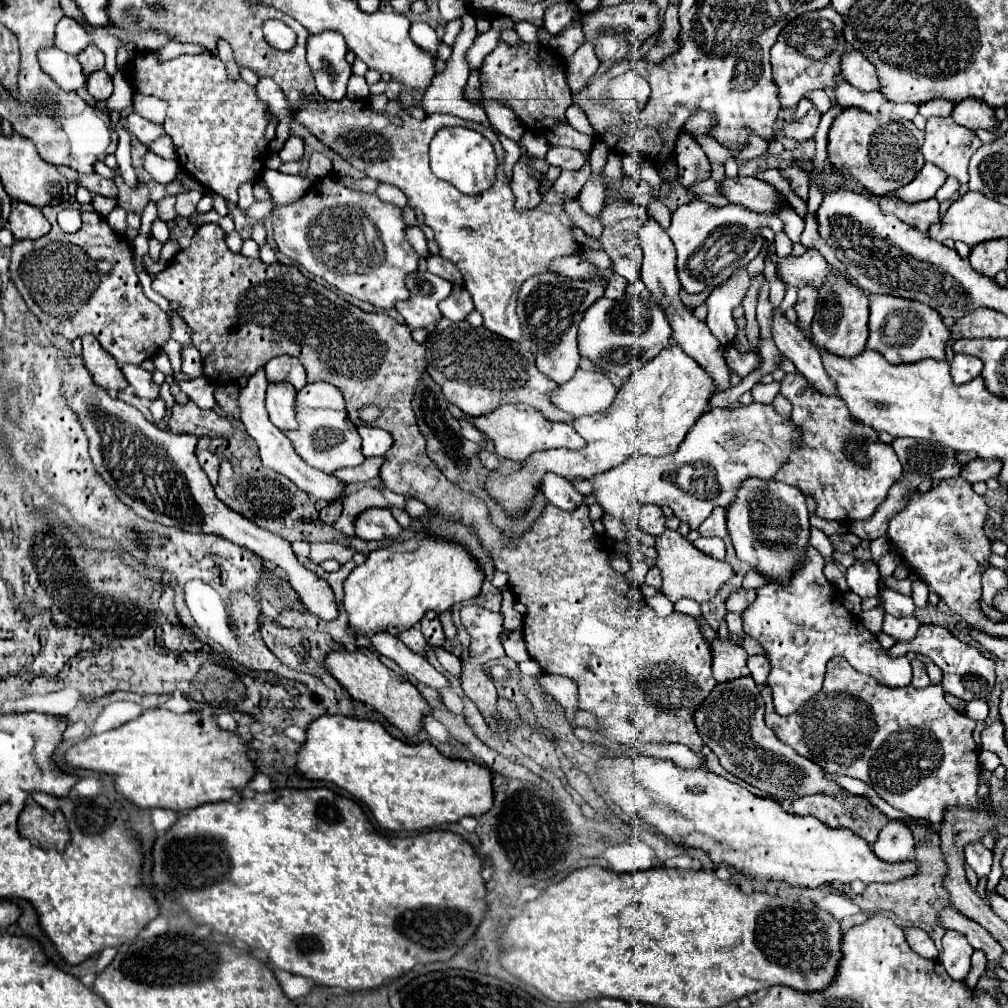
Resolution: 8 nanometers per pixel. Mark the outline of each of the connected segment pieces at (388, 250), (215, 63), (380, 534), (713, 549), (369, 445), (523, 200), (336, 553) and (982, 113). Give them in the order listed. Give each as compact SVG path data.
M332 170L328 176L314 180L308 192L298 202L288 206L276 206L272 218L274 240L284 256L304 266L310 274L324 278L330 286L336 286L344 294L370 302L374 308L390 310L396 306L396 302L408 300L410 292L406 288L406 278L408 274L418 270L420 256L406 240L408 224L402 216L402 210L398 206L382 202L376 192L364 194L354 188L348 188L344 184L344 178L346 174Z
M154 50L136 52L124 66L132 90L146 96L158 96L168 104L164 130L172 136L180 170L200 182L206 190L220 194L226 202L238 202L238 188L244 182L256 182L264 172L264 162L270 152L270 142L264 138L268 126L268 106L258 98L256 88L246 84L242 78L230 80L226 64L216 54L182 54L172 60L160 60Z
M372 508L356 518L356 536L362 540L398 538L402 534L400 524L394 520L390 508Z
M700 536L698 540L694 540L694 546L716 560L724 560L724 556L726 556L726 548L720 538L702 538Z
M360 426L358 428L362 436L362 453L364 456L384 456L386 450L392 446L392 436L386 430L380 430L376 426Z
M524 154L520 160L514 164L514 174L512 174L512 192L516 196L516 208L534 208L542 202L542 196L538 192L540 184L538 178L534 176L534 166L530 164L532 156Z
M328 542L328 544L310 544L308 558L312 562L316 562L316 564L320 564L324 560L330 560L330 558L344 564L344 562L348 562L352 558L352 554L354 554L354 550L350 550L350 548L342 546L342 544L336 544L336 542Z
M962 100L960 104L954 106L952 118L956 124L966 126L970 130L978 128L998 128L998 120L994 118L994 108L988 108L984 100Z

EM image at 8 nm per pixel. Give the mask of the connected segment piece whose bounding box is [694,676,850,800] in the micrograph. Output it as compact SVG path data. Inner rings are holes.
M750 676L716 684L700 708L696 708L694 724L704 744L718 756L722 768L774 798L796 800L800 796L828 794L834 800L846 800L850 796L838 782L828 780L818 764L800 756L794 748L788 748L788 744L776 740L776 734L764 724L764 700ZM762 746L770 748L772 754L758 750Z

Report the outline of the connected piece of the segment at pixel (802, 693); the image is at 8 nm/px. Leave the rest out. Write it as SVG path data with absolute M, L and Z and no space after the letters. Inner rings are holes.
M810 548L806 566L794 574L788 586L768 582L758 588L756 600L742 614L744 632L766 648L766 656L772 664L766 684L774 692L774 708L780 716L796 712L820 692L826 664L834 656L844 656L858 672L874 676L890 688L908 686L912 680L908 658L892 658L886 654L876 636L864 628L860 618L842 606L844 592L824 578L822 568L824 558L818 550Z

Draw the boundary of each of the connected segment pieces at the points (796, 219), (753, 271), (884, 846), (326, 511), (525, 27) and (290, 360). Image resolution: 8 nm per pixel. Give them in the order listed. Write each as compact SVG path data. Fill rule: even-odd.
M792 208L780 212L778 216L780 216L780 220L784 222L784 232L786 232L786 236L788 236L792 242L800 242L800 236L802 236L802 230L804 230L804 220L802 220Z
M768 247L761 250L760 254L748 264L748 274L752 278L764 271L764 256Z
M888 822L880 834L878 840L872 844L872 850L880 860L888 862L900 862L900 860L910 860L914 852L914 838L912 832L900 822Z
M336 500L336 504L328 504L320 510L320 518L326 522L326 524L332 524L338 516L342 514L342 502Z
M518 22L514 26L514 30L518 32L518 36L524 40L524 42L538 42L538 28L534 24L528 24L528 22Z
M276 356L266 366L266 376L270 384L276 382L290 382L296 390L302 390L306 386L306 370L294 356Z

